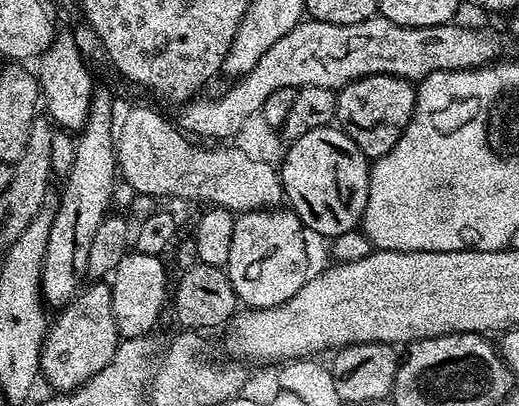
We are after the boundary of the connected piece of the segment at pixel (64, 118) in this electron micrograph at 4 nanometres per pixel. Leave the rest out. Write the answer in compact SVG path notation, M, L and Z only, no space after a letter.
M58 34L48 49L40 55L39 64L41 64L41 68L35 71L35 78L40 84L40 98L43 100L44 110L45 107L49 110L49 112L47 112L48 118L52 120L58 128L70 133L80 132L81 126L87 121L87 113L93 100L95 84L93 84L92 73L89 72L88 67L84 61L81 60L81 51L77 48L76 41L69 35Z

